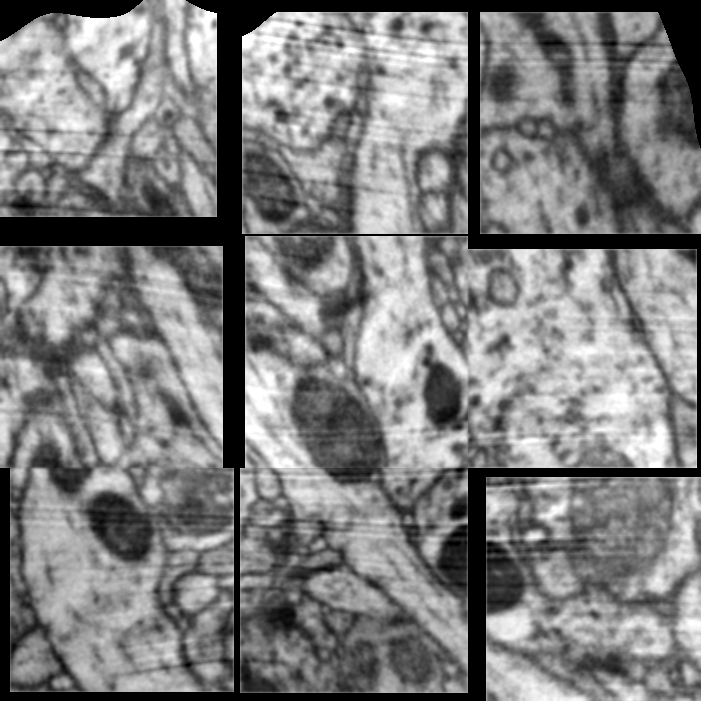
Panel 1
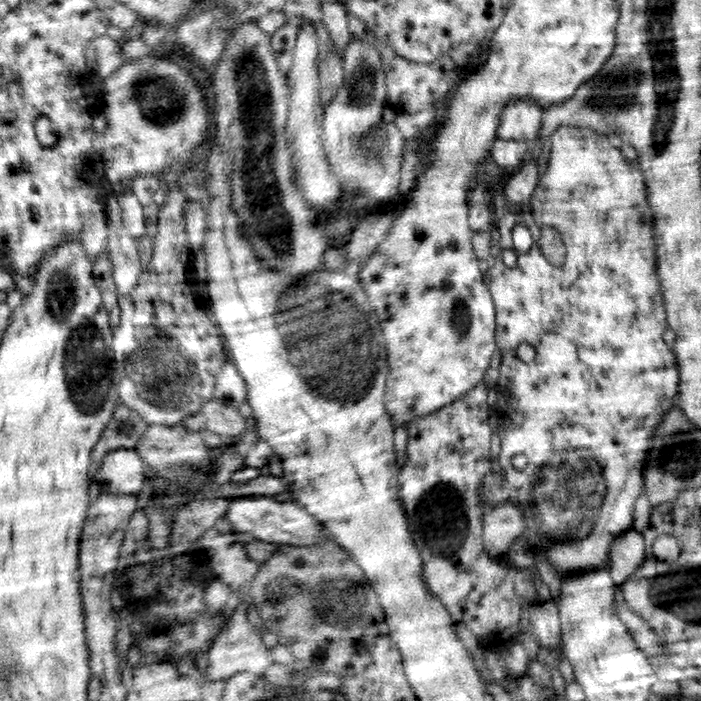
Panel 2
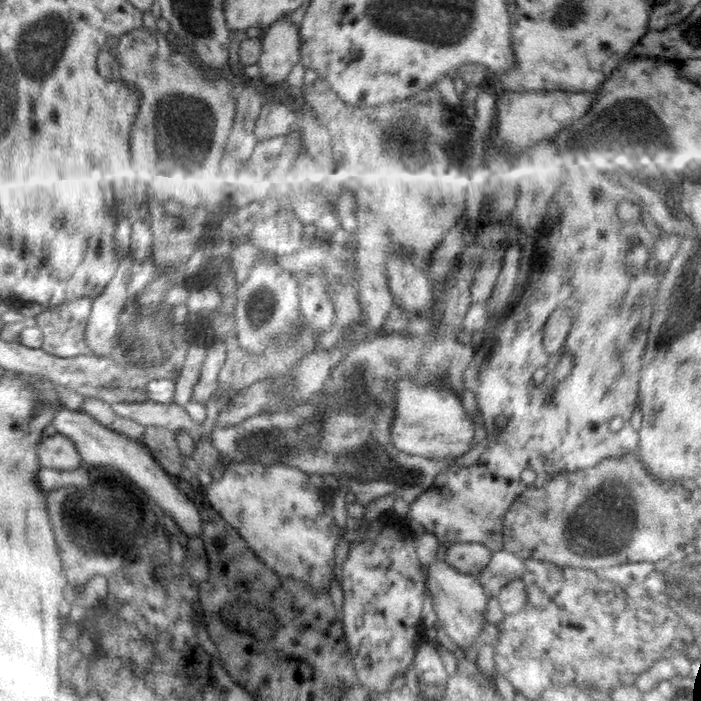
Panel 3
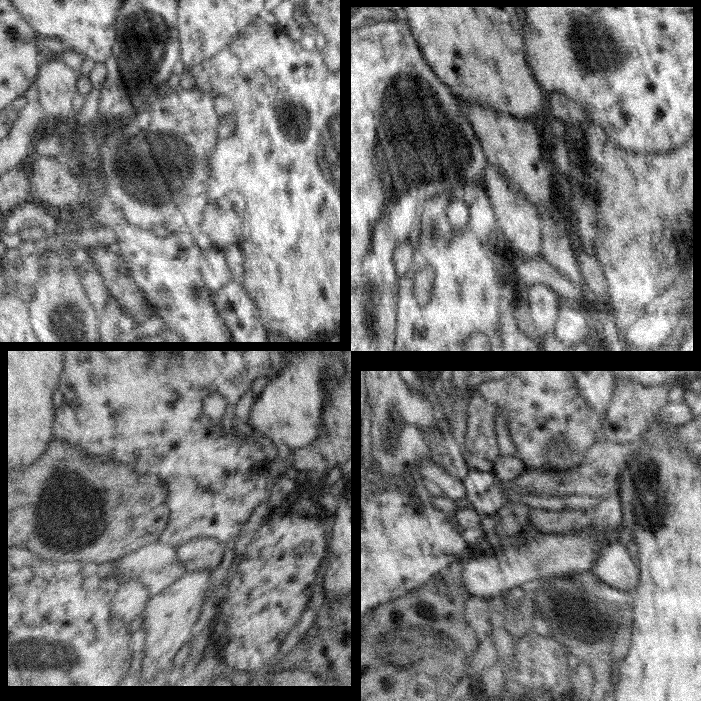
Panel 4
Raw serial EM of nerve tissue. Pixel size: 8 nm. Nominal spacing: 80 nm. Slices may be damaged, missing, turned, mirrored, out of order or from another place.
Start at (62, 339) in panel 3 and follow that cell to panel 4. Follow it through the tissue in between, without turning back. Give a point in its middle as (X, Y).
(633, 409)

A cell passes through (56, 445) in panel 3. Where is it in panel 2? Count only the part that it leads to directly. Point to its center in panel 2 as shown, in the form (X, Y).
(123, 471)

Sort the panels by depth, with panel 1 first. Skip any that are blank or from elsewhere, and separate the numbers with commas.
1, 2, 4, 3

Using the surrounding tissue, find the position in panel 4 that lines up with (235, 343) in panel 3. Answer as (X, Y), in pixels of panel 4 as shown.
(444, 411)

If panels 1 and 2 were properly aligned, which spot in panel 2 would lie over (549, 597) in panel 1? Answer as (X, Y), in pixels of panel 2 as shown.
(483, 566)

